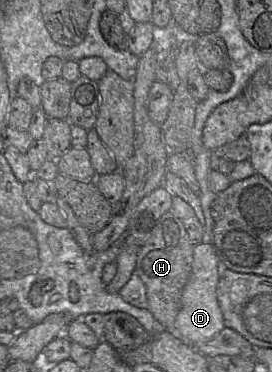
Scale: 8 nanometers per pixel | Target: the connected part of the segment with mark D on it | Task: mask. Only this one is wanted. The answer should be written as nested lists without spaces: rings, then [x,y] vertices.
[[[201,242],[194,245],[192,273],[182,292],[180,310],[172,331],[193,347],[203,345],[225,327],[216,292],[219,280],[218,261],[213,244]]]

